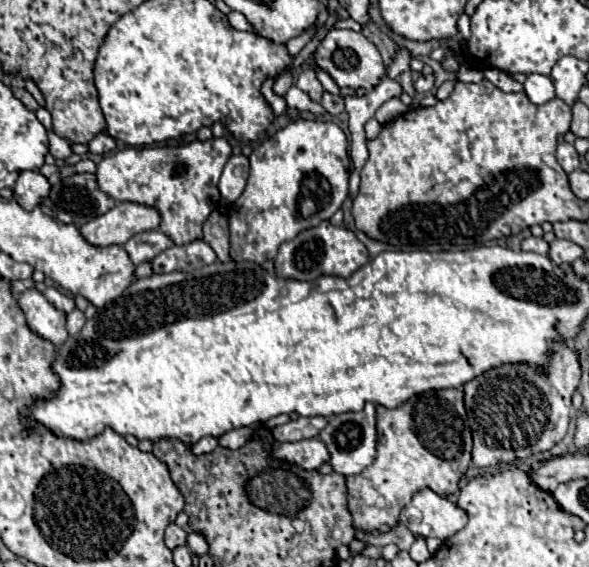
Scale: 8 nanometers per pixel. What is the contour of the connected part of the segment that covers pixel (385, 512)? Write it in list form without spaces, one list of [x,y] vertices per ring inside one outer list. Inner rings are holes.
[[[462,390],[424,392],[394,410],[376,406],[376,460],[358,478],[346,480],[350,492],[348,508],[356,530],[386,534],[396,528],[400,510],[418,488],[428,486],[444,496],[458,490],[458,482],[472,462],[472,434],[462,414],[466,414]]]

